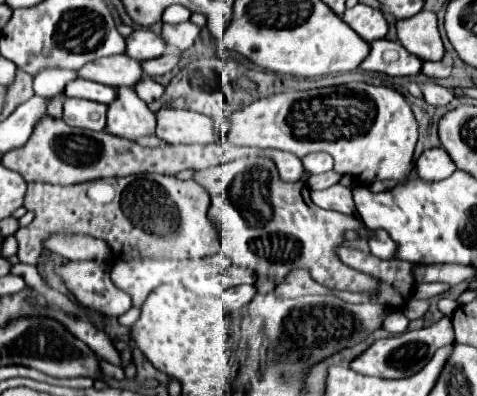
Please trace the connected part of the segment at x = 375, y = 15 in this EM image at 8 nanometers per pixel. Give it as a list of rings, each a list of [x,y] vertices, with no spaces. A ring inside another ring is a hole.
[[[358,3],[352,9],[346,9],[342,15],[342,21],[348,23],[366,43],[384,39],[388,33],[388,23],[384,15],[378,9],[372,9],[362,3]]]

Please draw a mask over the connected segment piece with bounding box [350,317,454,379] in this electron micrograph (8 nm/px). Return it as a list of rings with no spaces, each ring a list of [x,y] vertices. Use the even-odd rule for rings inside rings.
[[[442,317],[438,323],[418,329],[418,331],[408,331],[408,333],[386,337],[386,339],[376,339],[364,353],[360,353],[356,359],[350,361],[350,369],[358,371],[362,375],[376,375],[382,379],[410,377],[410,375],[418,373],[432,359],[436,349],[446,345],[446,341],[454,341],[450,317]]]

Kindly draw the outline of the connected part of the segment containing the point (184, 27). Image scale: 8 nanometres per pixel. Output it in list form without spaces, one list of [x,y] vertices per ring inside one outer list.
[[[184,21],[184,23],[178,23],[178,25],[162,25],[162,33],[160,37],[164,39],[166,45],[170,47],[176,47],[180,51],[186,51],[198,37],[200,29],[192,23],[192,21]]]

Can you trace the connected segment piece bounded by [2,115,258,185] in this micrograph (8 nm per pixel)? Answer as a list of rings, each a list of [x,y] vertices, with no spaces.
[[[46,115],[32,131],[28,143],[20,149],[8,151],[2,157],[2,165],[10,171],[18,171],[24,181],[42,181],[52,185],[76,185],[84,181],[104,179],[104,177],[126,177],[132,173],[166,173],[176,175],[184,169],[208,169],[226,161],[234,161],[242,155],[254,155],[258,149],[236,147],[230,143],[210,143],[210,145],[160,145],[160,147],[140,147],[128,139],[114,137],[106,131],[74,129],[62,119],[52,119]]]

